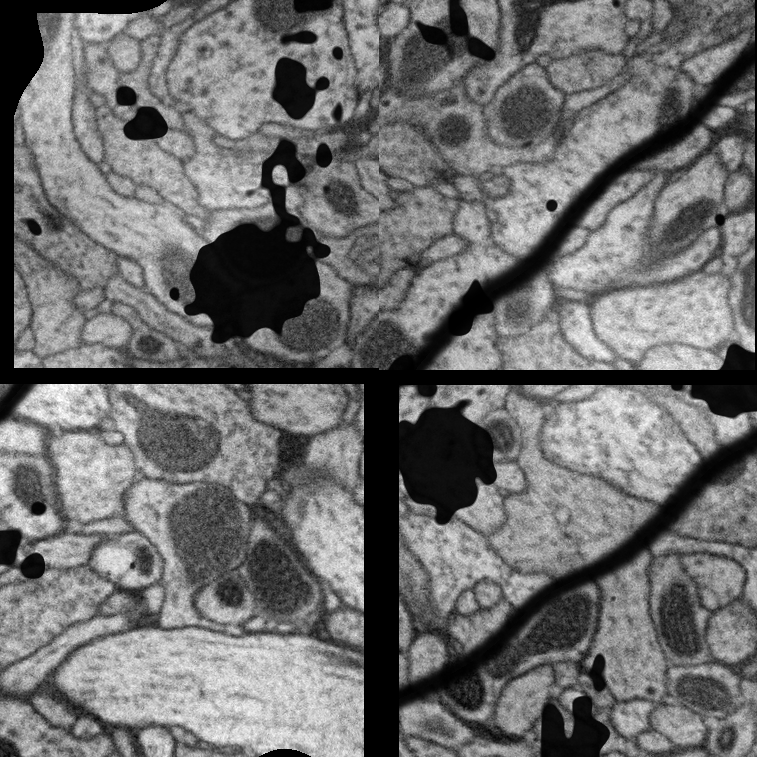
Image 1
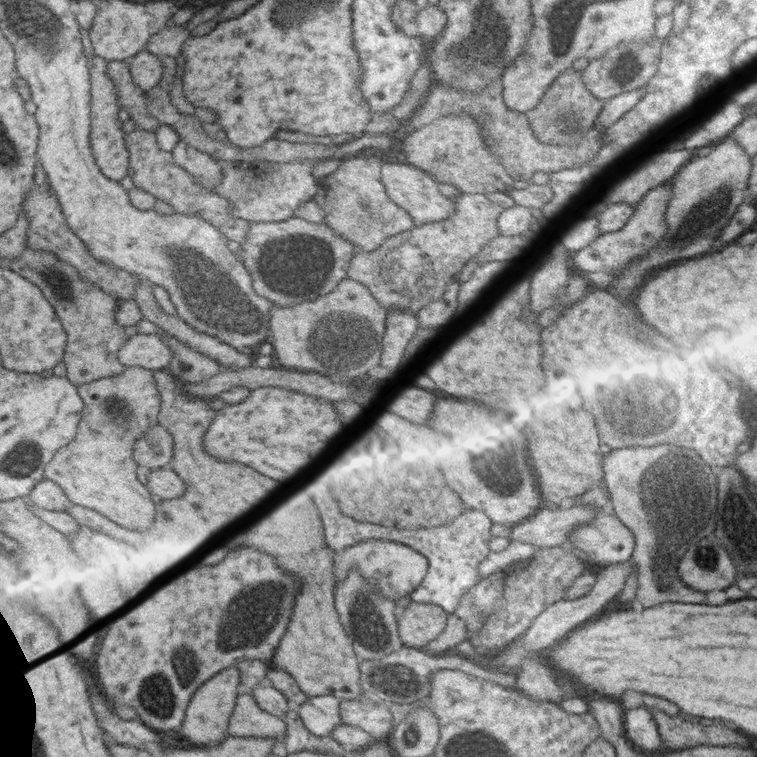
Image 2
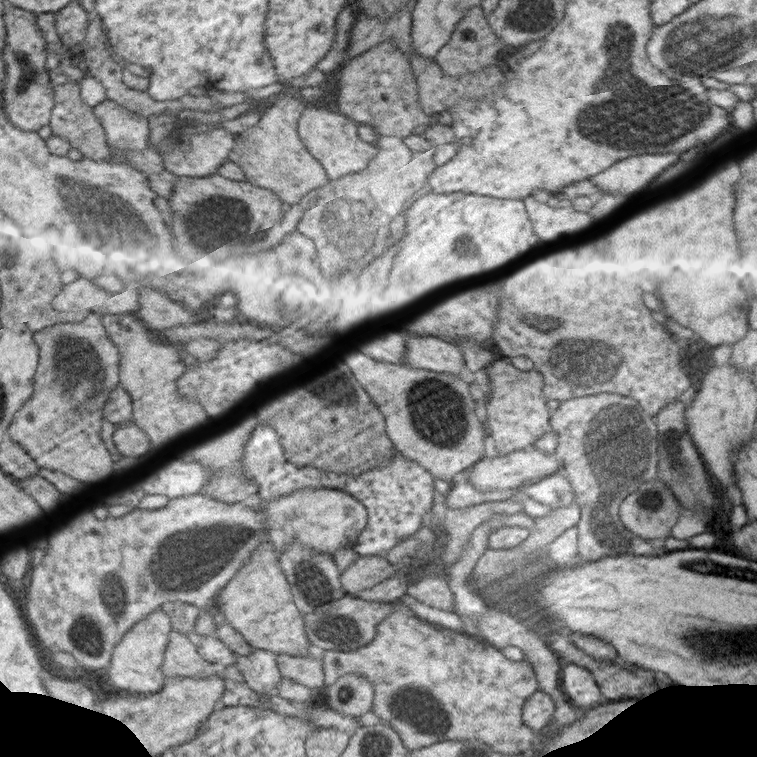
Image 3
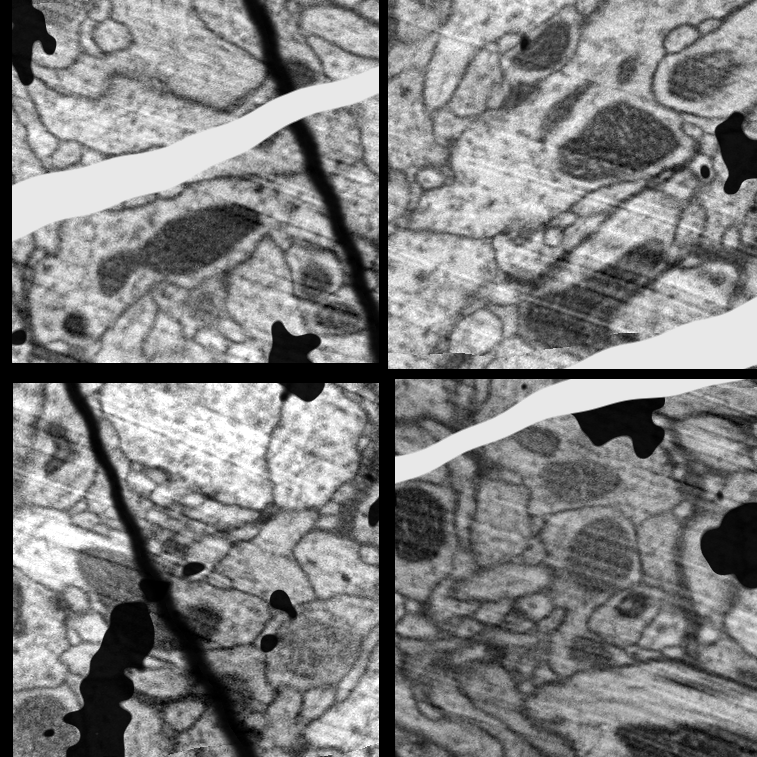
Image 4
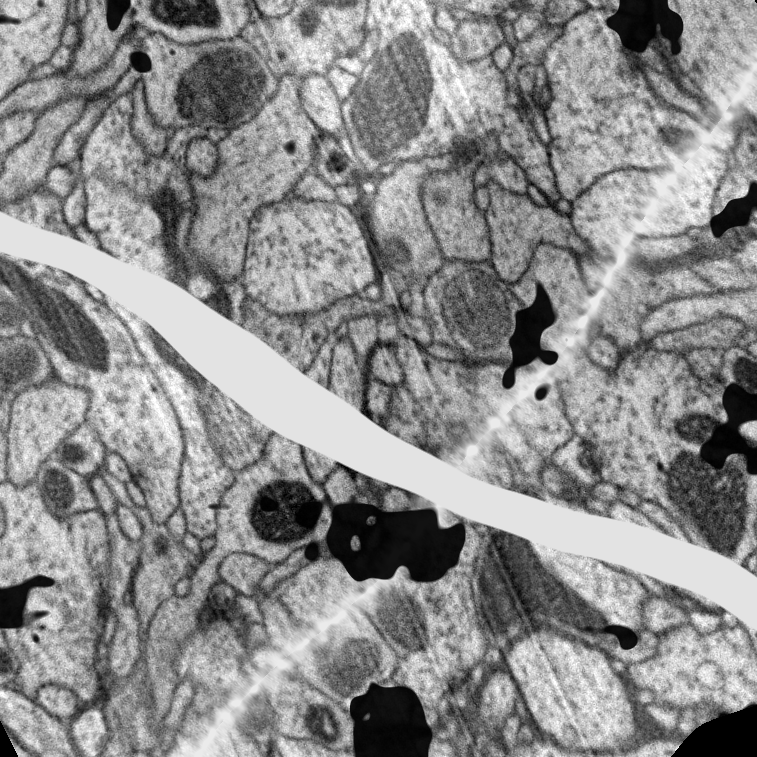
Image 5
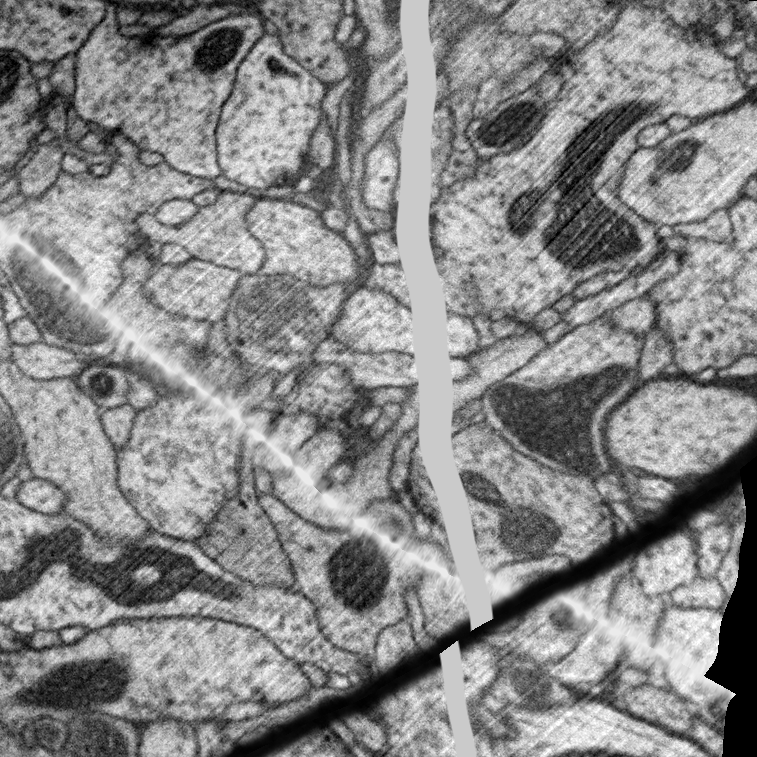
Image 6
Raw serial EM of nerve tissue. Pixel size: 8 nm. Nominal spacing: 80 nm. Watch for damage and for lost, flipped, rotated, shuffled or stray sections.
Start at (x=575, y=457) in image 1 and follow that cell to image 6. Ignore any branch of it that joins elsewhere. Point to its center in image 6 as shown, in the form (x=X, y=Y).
(x=181, y=459)

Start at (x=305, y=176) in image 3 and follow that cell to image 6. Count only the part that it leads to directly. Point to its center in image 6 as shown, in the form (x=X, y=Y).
(x=216, y=233)

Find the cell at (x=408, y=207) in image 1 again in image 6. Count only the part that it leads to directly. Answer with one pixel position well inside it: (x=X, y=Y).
(x=275, y=321)

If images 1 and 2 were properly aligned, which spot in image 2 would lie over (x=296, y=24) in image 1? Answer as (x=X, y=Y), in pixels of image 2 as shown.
(x=306, y=28)

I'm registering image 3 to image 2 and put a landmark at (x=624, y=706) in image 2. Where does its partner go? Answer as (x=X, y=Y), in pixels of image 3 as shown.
(x=560, y=656)

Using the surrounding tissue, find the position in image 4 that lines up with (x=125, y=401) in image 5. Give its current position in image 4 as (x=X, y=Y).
(x=292, y=212)

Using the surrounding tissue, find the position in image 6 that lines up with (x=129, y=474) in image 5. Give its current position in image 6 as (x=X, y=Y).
(x=255, y=703)

